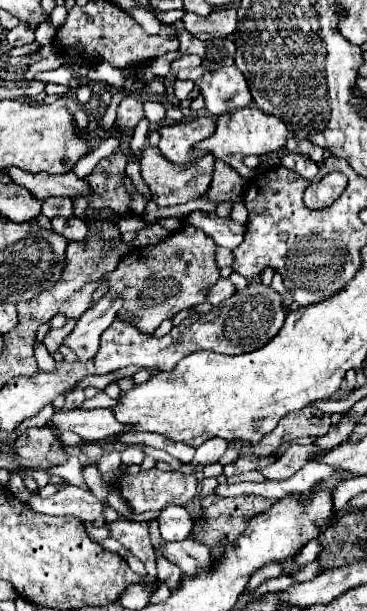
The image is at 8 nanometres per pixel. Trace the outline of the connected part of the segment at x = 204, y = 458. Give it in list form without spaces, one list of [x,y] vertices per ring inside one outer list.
[[[215,437],[215,439],[205,441],[201,447],[197,447],[197,453],[195,453],[193,461],[181,467],[181,473],[193,473],[193,475],[201,481],[201,479],[203,479],[203,473],[201,473],[201,471],[193,471],[195,465],[217,463],[217,461],[221,459],[221,455],[227,451],[227,447],[229,447],[229,443],[227,443],[225,439],[217,439],[217,437]]]

